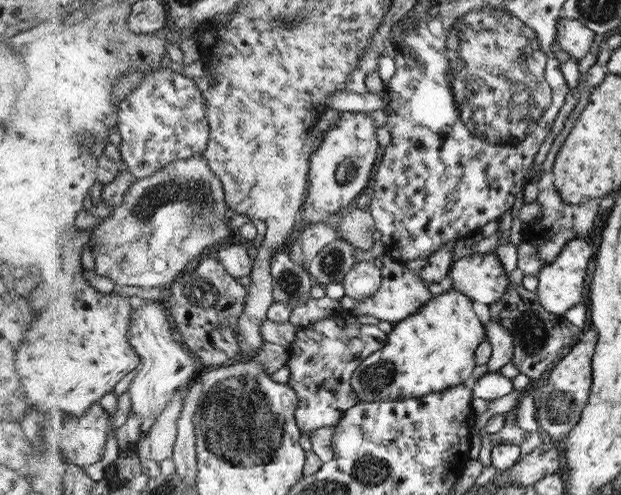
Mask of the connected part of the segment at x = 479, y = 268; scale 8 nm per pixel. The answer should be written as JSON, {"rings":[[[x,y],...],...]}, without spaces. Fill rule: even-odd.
{"rings":[[[476,252],[472,255],[464,256],[453,261],[449,271],[453,289],[463,293],[472,301],[476,301],[476,303],[485,303],[488,306],[493,306],[495,309],[499,307],[500,297],[508,289],[508,283],[510,282],[508,275],[495,252]]]}

